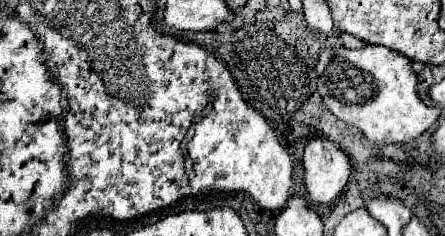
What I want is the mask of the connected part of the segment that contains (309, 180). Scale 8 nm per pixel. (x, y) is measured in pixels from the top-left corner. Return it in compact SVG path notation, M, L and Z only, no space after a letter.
M311 139L303 153L305 187L311 203L331 203L351 177L351 163L345 151L327 139Z

